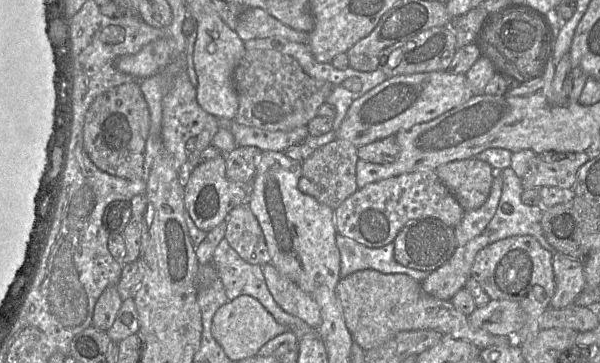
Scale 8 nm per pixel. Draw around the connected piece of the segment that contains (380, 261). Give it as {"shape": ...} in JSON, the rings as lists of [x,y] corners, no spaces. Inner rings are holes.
{"shape":[[[337,233],[336,245],[340,252],[340,278],[357,271],[373,269],[384,274],[405,274],[421,283],[431,273],[399,264],[394,259],[393,242],[380,248],[370,248]]]}

